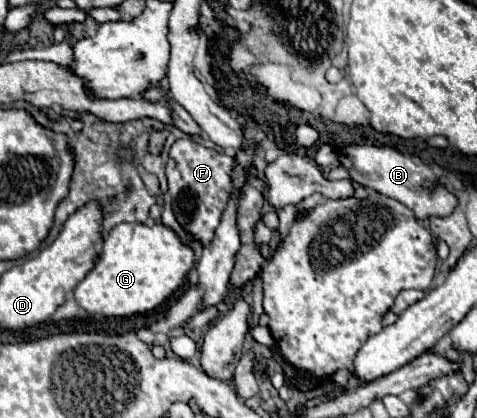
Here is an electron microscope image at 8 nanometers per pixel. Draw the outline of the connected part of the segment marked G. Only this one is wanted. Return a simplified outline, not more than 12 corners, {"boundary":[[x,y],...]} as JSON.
{"boundary":[[117,224],[75,300],[143,314],[183,286],[193,250],[171,228]]}

